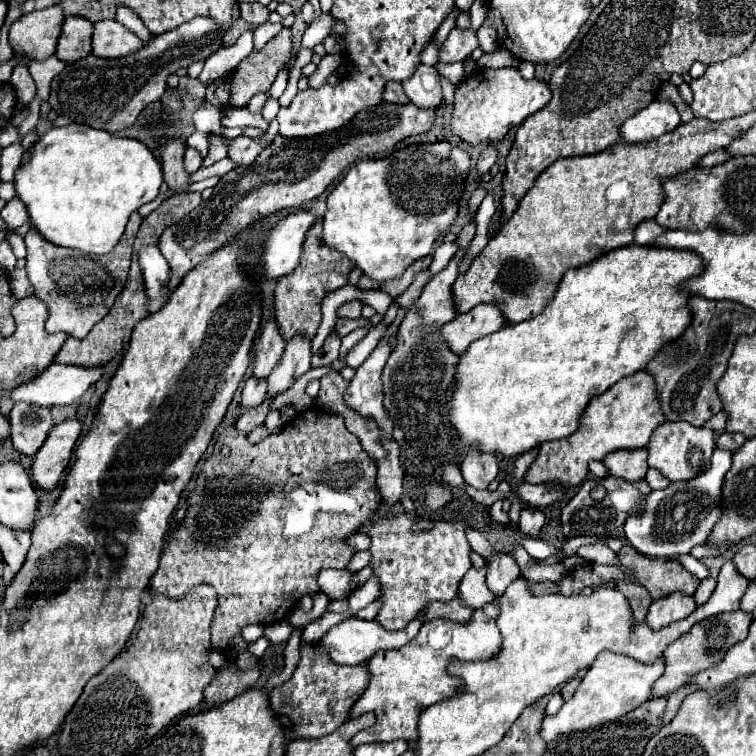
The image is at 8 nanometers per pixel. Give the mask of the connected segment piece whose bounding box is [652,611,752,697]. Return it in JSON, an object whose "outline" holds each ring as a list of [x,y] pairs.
{"outline":[[[734,611],[734,613],[722,613],[710,619],[704,619],[700,623],[696,623],[686,635],[682,635],[680,639],[676,639],[674,643],[670,643],[662,655],[666,671],[664,675],[654,683],[652,687],[652,697],[666,697],[672,691],[676,691],[678,687],[686,685],[692,677],[696,677],[700,671],[718,665],[726,651],[738,643],[744,641],[748,635],[748,627],[752,623],[752,615],[744,613],[744,611]]]}

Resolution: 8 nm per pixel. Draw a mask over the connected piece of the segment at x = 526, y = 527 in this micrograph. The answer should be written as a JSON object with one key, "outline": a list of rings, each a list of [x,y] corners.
{"outline":[[[526,507],[522,509],[520,513],[520,533],[526,535],[526,537],[538,537],[540,529],[544,525],[544,515],[540,509],[534,509],[534,507]]]}

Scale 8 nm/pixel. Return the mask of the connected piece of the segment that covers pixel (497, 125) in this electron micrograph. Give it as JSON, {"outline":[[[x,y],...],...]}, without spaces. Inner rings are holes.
{"outline":[[[478,67],[468,77],[464,77],[464,81],[456,89],[450,131],[470,147],[498,145],[514,125],[520,125],[528,115],[542,109],[548,101],[550,87],[538,79],[524,79],[516,67]]]}

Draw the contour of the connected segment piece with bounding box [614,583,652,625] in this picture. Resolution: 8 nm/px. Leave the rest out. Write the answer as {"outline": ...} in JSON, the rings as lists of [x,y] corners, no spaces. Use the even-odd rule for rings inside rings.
{"outline":[[[616,583],[614,587],[616,587],[616,589],[626,597],[626,601],[630,603],[632,623],[634,623],[634,625],[642,623],[644,617],[646,617],[648,607],[650,607],[650,603],[652,603],[648,591],[646,591],[644,587],[638,587],[636,583]]]}

